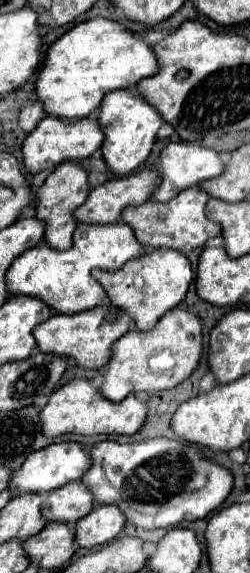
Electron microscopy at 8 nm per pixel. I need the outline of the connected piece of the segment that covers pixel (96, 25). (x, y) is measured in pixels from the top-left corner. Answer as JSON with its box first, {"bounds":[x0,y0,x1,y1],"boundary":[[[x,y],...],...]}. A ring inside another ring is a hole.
{"bounds":[35,17,157,121],"boundary":[[[97,17],[75,25],[59,37],[45,55],[45,61],[35,79],[35,101],[43,105],[47,115],[65,121],[93,117],[97,103],[109,91],[131,89],[141,79],[157,73],[157,59],[149,43],[131,35],[119,23]]]}

